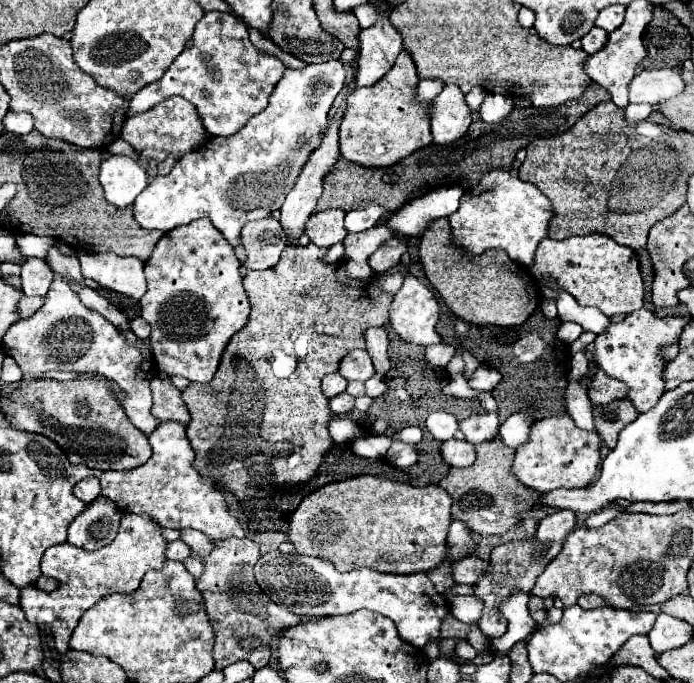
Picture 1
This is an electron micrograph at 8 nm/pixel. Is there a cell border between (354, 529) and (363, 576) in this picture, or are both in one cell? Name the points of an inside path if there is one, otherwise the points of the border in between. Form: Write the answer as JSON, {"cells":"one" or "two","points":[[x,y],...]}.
{"cells":"two","points":[[297,552],[302,555],[328,560],[341,572],[351,571],[358,567],[370,567],[374,571],[400,575],[427,572]]}

